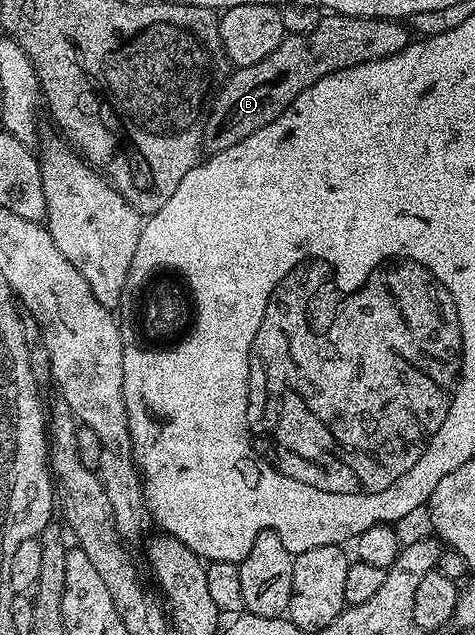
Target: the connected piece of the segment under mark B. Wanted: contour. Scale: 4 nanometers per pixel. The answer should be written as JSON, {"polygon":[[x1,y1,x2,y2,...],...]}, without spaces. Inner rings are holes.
{"polygon":[[324,16,323,21,317,23,317,27,313,27,313,31,292,33,284,37,281,47,277,47,277,51,273,51,273,55,265,55,265,59,261,59,261,63,253,63,244,69,236,68,228,76,227,82,215,94,215,100,209,106,207,123,203,126,203,149,208,154,228,149,233,143,253,135,253,131,278,119,295,102,297,95,301,95,301,91,305,91,313,83,317,83,317,79,341,71,345,67,353,67,361,63,385,59,389,55,397,55,406,45,410,45,412,40,412,30,399,19]]}

